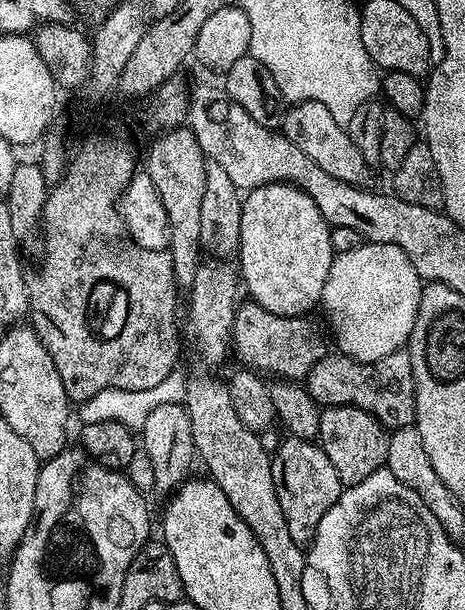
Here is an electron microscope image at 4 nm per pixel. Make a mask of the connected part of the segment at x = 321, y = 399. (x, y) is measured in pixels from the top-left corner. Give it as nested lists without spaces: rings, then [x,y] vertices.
[[[405,349],[395,353],[387,353],[387,357],[374,359],[372,363],[360,363],[340,353],[327,353],[317,362],[315,369],[311,369],[307,380],[307,390],[312,399],[322,408],[338,407],[339,405],[358,407],[374,415],[387,429],[408,427],[417,418],[415,377],[411,373],[411,357],[408,350]]]

